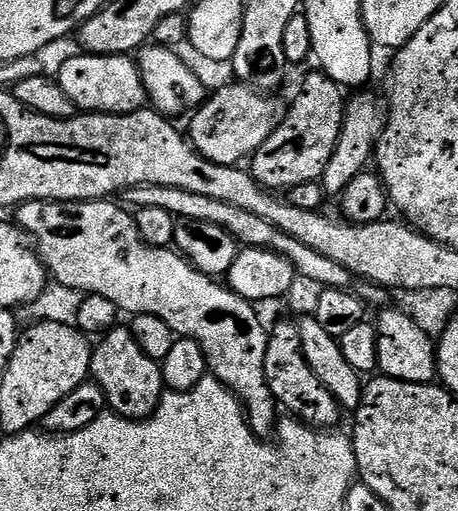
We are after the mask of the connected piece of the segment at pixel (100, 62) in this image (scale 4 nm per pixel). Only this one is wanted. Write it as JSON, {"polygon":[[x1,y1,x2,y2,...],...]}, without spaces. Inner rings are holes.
{"polygon":[[78,54,60,65,57,81,80,112,128,115,134,111,144,110,148,106,146,85,139,71,138,62,134,58,125,55]]}

